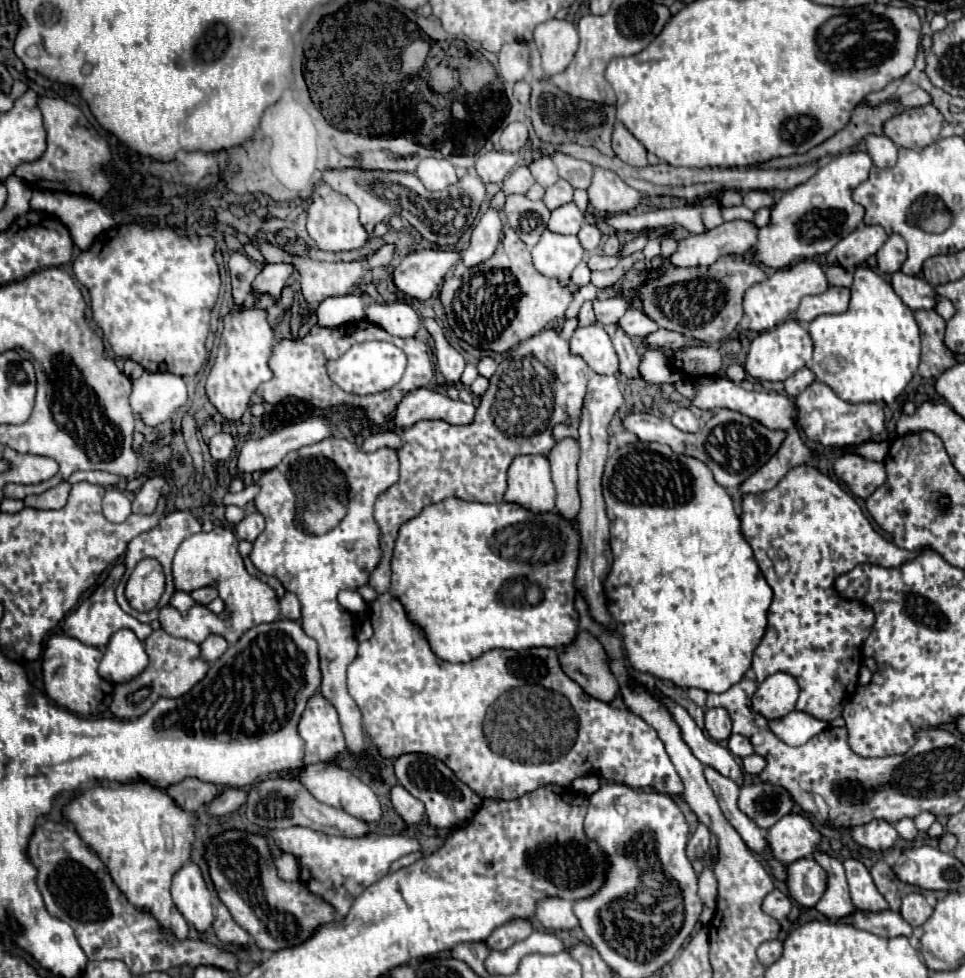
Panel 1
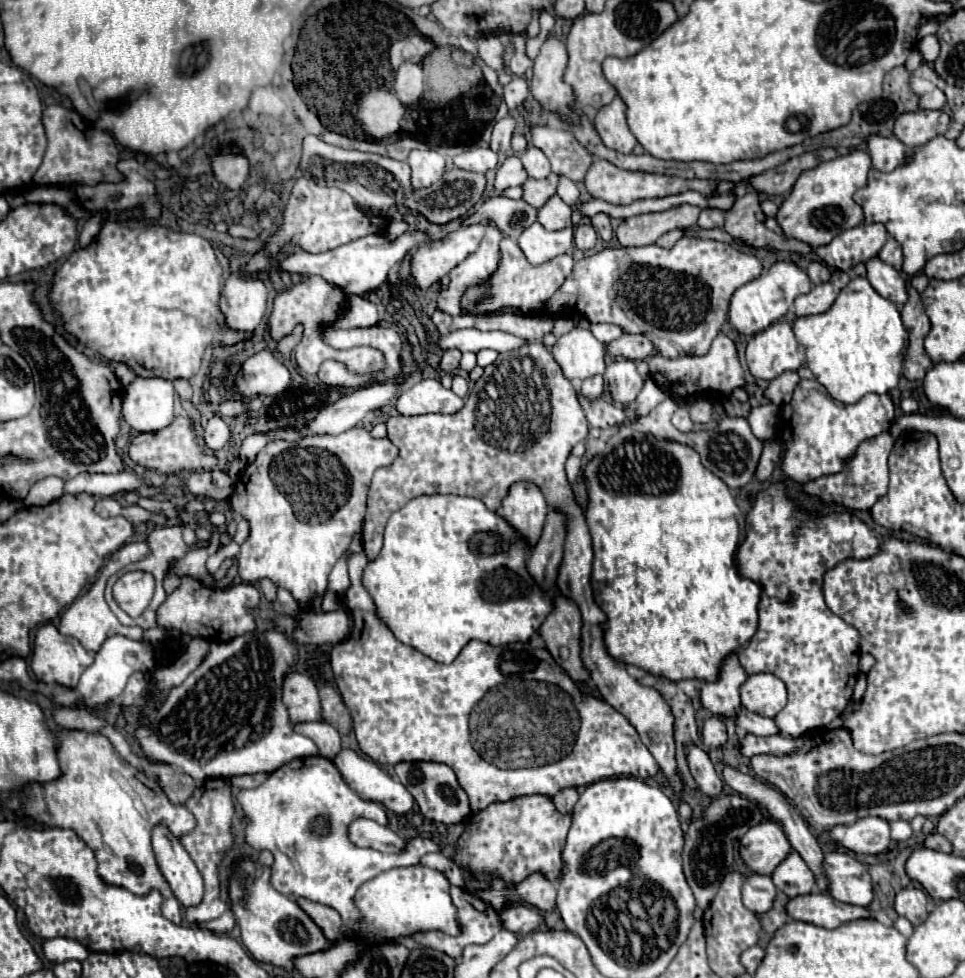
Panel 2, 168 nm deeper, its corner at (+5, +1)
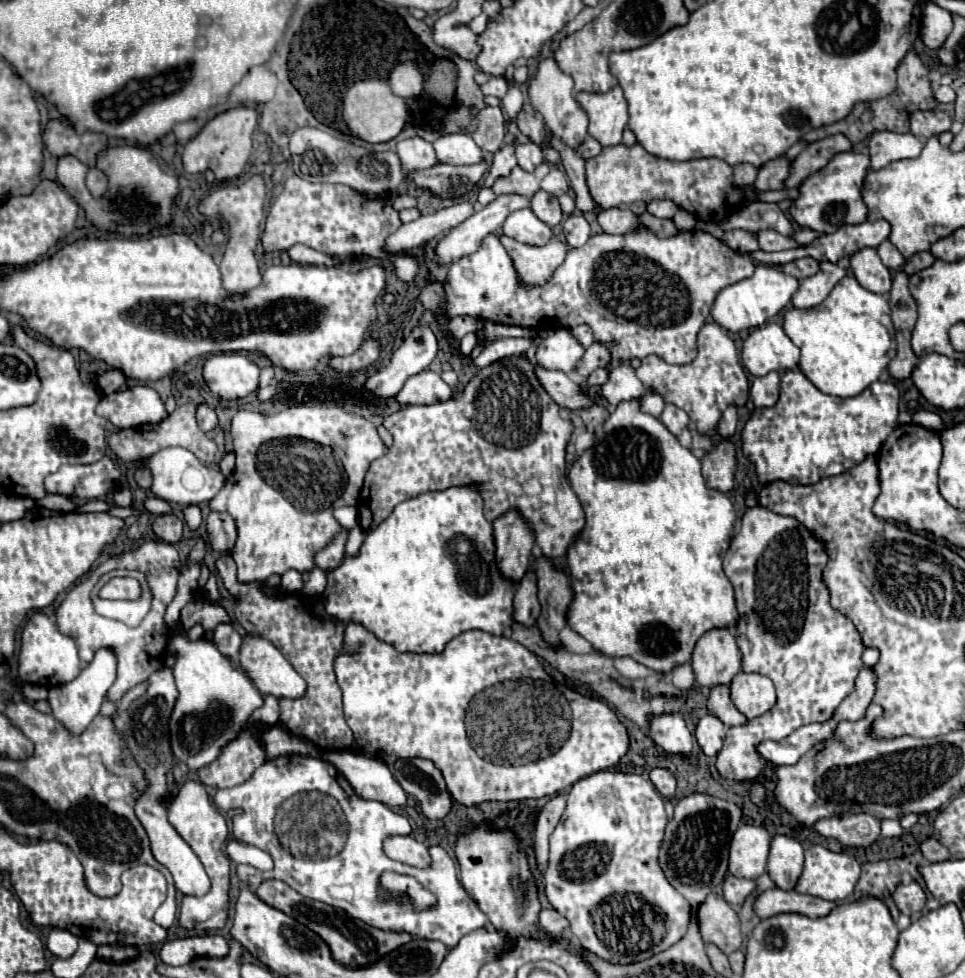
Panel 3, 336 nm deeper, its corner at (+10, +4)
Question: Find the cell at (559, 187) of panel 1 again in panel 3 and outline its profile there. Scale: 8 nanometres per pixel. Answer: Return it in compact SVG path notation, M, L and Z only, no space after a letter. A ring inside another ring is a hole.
M515 166L513 172L509 172L509 176L501 176L501 180L495 180L495 184L491 186L491 190L495 194L523 194L527 198L531 198L541 184L541 174L539 170L535 174L525 172L521 166Z

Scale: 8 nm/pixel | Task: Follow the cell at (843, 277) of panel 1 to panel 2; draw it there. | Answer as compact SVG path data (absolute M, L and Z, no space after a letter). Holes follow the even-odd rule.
M812 261L812 263L808 265L806 273L808 273L810 281L812 281L814 285L818 285L818 283L824 283L826 279L830 279L830 275L832 275L832 269L830 269L830 267L826 267L824 263L818 263L818 261Z

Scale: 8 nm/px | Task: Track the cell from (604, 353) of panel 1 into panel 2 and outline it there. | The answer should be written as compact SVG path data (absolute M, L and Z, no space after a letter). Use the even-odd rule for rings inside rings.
M574 327L570 333L562 335L552 347L552 355L564 375L574 383L580 383L586 377L604 375L606 371L606 347L594 339L590 329Z

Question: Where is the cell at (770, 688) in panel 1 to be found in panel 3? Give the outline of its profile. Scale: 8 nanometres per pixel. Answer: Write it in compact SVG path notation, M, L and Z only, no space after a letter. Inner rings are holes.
M739 672L731 680L729 690L731 690L731 700L735 708L749 720L765 714L769 708L773 708L777 700L773 682L761 674Z

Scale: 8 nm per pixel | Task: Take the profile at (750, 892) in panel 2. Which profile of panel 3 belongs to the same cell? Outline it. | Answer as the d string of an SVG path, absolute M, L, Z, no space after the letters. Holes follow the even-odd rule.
M727 874L727 876L725 876L725 882L723 882L723 898L725 898L733 908L739 908L739 906L743 904L743 900L751 894L753 888L755 888L755 882L753 882L753 880L737 878L737 876Z

